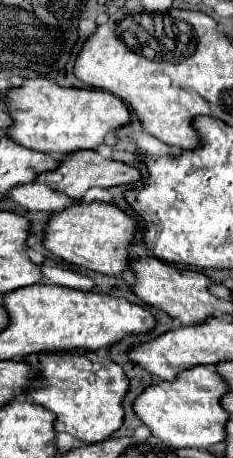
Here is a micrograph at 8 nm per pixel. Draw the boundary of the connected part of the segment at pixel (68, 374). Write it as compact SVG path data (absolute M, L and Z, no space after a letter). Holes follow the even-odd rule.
M51 352L25 356L31 368L43 372L43 388L27 392L27 400L55 412L55 430L67 432L81 442L101 442L123 424L121 400L129 388L129 380L119 364L101 358L97 352ZM99 366L99 368L97 368Z

